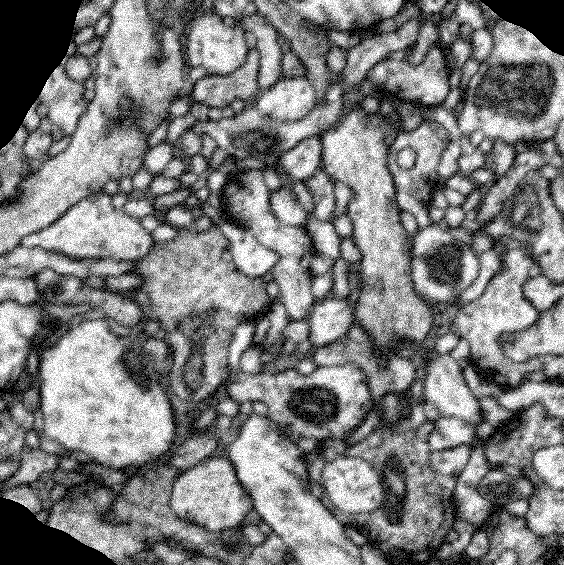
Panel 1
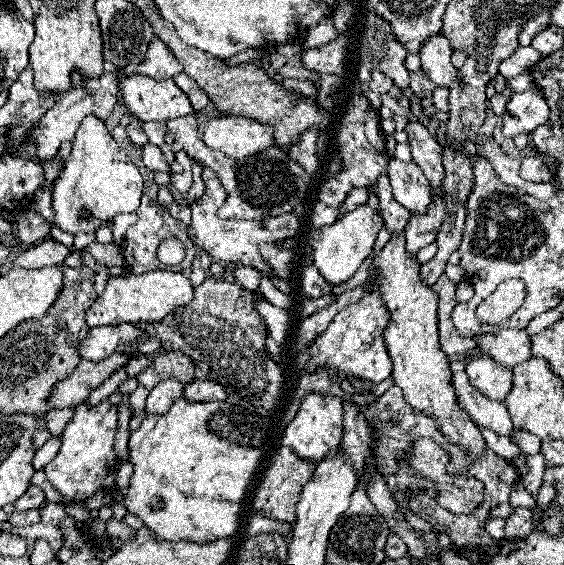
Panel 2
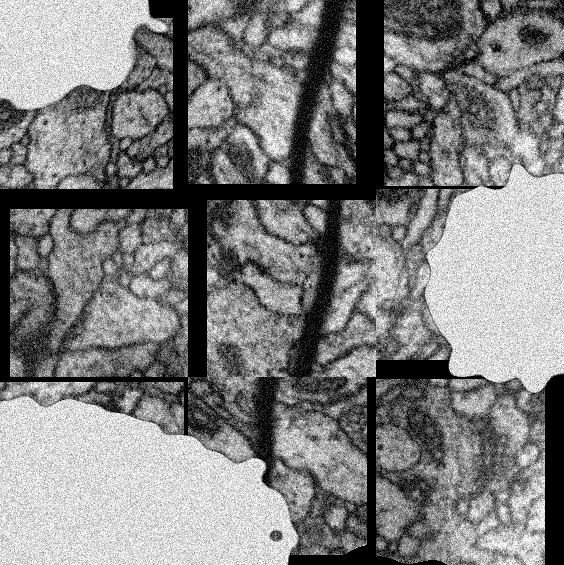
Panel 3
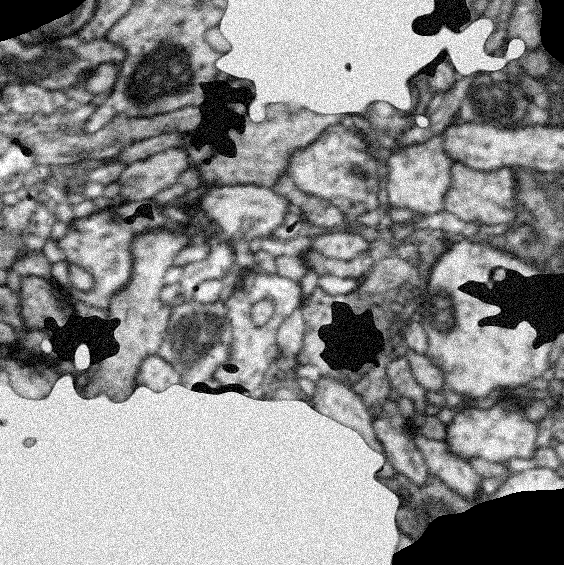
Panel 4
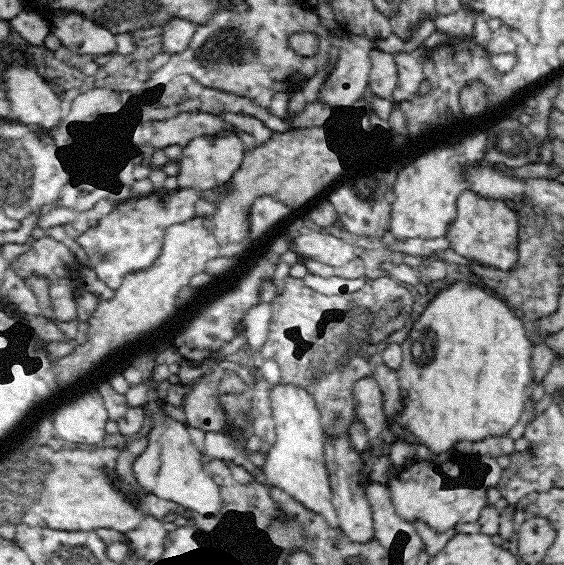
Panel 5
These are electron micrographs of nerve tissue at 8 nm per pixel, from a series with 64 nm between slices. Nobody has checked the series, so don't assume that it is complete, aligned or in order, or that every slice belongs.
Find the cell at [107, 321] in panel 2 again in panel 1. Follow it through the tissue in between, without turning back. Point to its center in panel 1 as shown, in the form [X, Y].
[92, 228]

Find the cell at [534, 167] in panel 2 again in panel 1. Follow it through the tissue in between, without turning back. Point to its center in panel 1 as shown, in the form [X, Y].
[543, 293]

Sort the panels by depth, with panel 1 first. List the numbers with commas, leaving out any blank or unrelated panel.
1, 3, 5, 4, 2

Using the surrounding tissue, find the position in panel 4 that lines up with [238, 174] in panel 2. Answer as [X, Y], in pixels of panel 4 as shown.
[194, 365]

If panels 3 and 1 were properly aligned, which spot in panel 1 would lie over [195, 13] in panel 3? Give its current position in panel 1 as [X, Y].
[311, 11]

